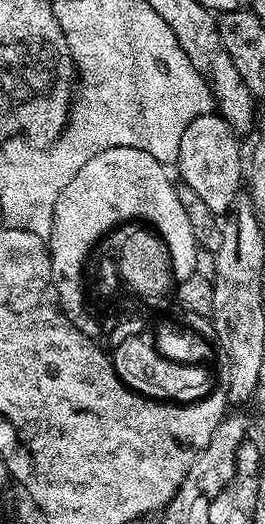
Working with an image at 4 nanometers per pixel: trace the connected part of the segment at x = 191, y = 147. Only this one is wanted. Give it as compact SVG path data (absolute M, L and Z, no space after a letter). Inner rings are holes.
M209 111L189 127L185 127L185 135L181 135L181 151L177 162L178 180L182 184L193 187L193 191L205 202L205 207L216 215L231 212L233 203L241 196L241 186L245 181L245 157L239 154L239 141L236 130L218 112Z

